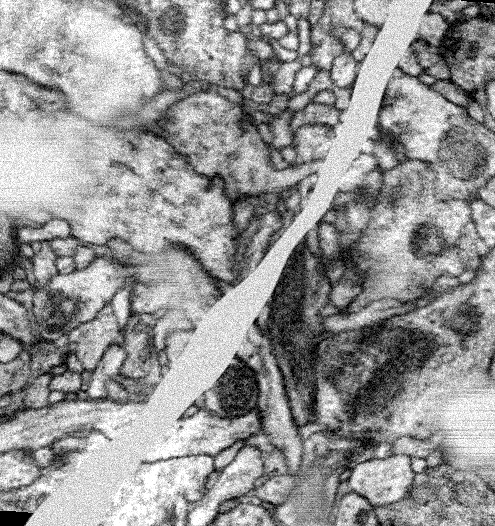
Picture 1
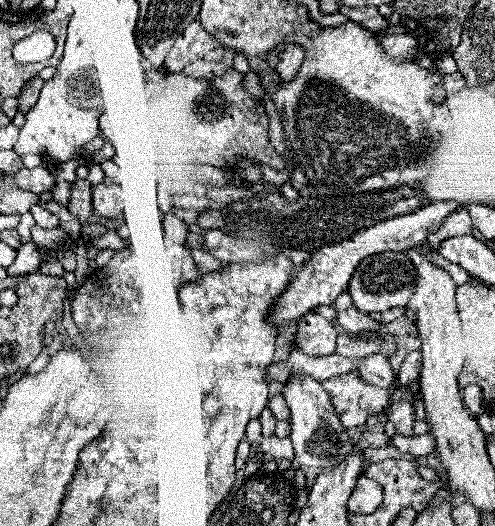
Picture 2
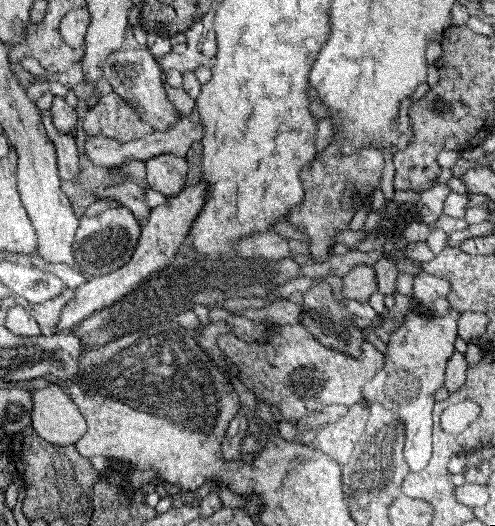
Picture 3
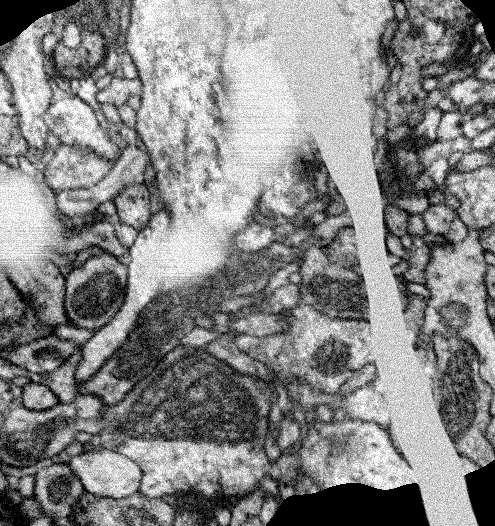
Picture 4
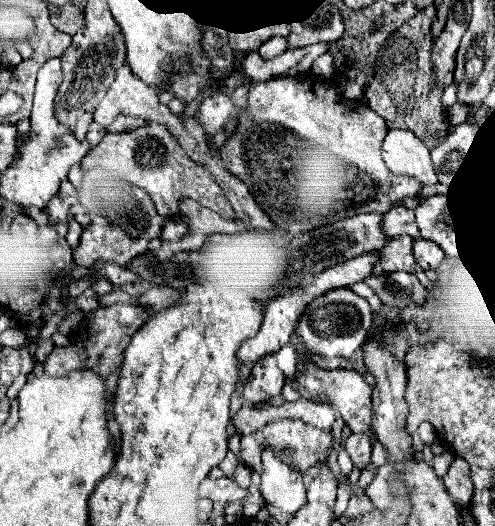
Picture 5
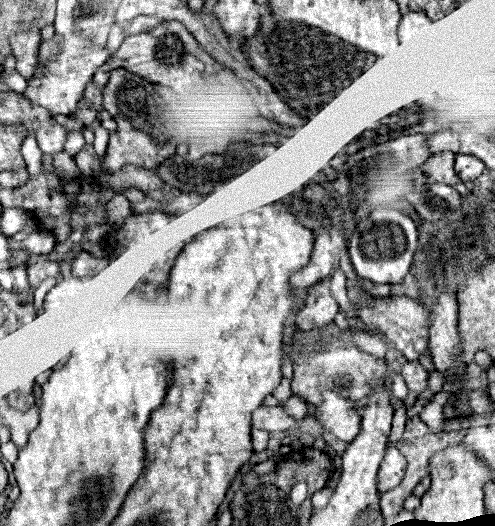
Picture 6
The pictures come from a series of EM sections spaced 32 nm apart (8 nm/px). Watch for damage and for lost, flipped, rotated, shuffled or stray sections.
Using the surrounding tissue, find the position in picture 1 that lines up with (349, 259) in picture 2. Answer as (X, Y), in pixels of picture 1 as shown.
(256, 361)

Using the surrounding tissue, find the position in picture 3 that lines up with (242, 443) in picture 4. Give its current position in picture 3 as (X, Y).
(196, 436)

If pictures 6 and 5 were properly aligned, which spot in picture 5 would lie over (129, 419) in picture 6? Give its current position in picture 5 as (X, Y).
(76, 486)

